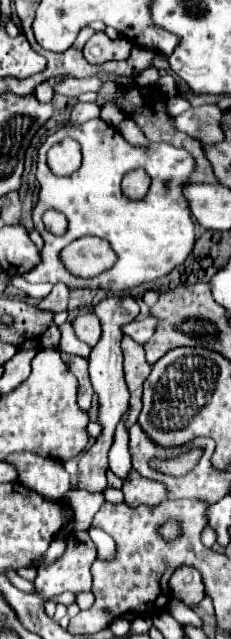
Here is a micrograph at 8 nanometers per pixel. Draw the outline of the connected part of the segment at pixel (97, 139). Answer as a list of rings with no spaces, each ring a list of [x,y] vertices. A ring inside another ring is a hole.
[[[91,119],[87,123],[71,123],[61,127],[59,131],[55,131],[51,137],[47,137],[47,141],[41,145],[39,149],[39,163],[37,163],[37,179],[41,183],[41,191],[39,191],[39,203],[33,209],[33,221],[39,225],[39,235],[45,241],[45,247],[41,251],[41,263],[45,267],[53,269],[53,281],[65,281],[69,287],[89,287],[89,289],[105,289],[105,291],[113,291],[113,293],[121,293],[121,291],[129,291],[133,287],[139,287],[143,283],[151,283],[159,277],[169,275],[175,267],[183,265],[187,261],[187,257],[191,255],[193,247],[195,247],[195,223],[191,217],[191,211],[187,207],[187,197],[183,195],[183,187],[187,183],[187,179],[191,177],[191,173],[195,171],[195,159],[189,151],[185,149],[175,149],[169,143],[149,143],[147,147],[135,147],[131,143],[127,143],[123,139],[123,135],[109,123],[105,123],[103,119]],[[63,137],[73,137],[79,145],[81,145],[81,153],[83,153],[83,163],[81,167],[71,175],[71,177],[55,177],[51,173],[51,169],[47,167],[47,151],[53,143],[57,143]],[[143,167],[149,177],[151,177],[151,189],[145,195],[145,199],[141,201],[131,201],[121,193],[121,179],[127,171]],[[47,209],[57,209],[63,211],[69,219],[69,231],[65,235],[53,235],[45,229],[41,215]],[[81,235],[97,235],[101,239],[107,239],[113,247],[113,251],[119,255],[119,261],[115,263],[113,269],[105,271],[103,275],[91,277],[91,279],[79,279],[75,275],[71,275],[61,259],[59,253],[61,249],[65,249],[71,241],[79,239]]]

